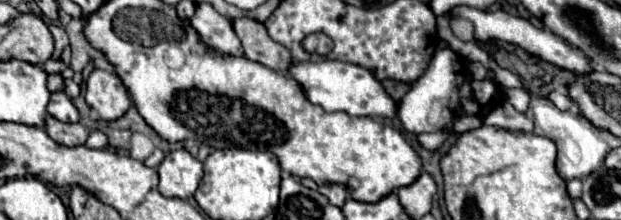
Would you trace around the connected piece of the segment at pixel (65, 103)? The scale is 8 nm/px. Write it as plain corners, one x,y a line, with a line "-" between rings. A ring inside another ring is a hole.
64,91
52,93
50,103
48,103
48,115
56,117
62,123
76,123
80,119
78,109
72,105
70,97

